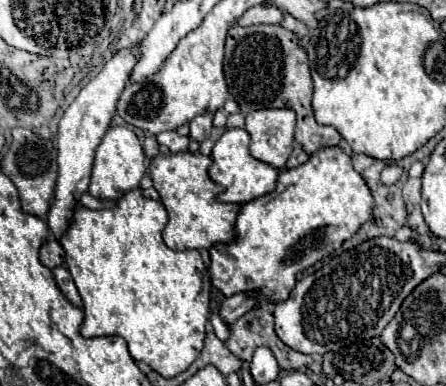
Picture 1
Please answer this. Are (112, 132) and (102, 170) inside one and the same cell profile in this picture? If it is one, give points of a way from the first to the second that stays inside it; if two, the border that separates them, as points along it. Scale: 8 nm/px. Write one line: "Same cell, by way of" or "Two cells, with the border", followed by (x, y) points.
Same cell, by way of (109, 141), (106, 173)

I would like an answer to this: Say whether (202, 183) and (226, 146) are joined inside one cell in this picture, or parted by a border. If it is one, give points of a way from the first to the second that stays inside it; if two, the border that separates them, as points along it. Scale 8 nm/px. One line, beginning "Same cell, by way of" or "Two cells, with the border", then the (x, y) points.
Two cells, with the border (210, 156), (213, 164), (209, 169), (209, 175), (215, 183), (225, 188), (225, 192), (219, 195), (218, 200), (221, 200), (223, 203), (236, 204)

